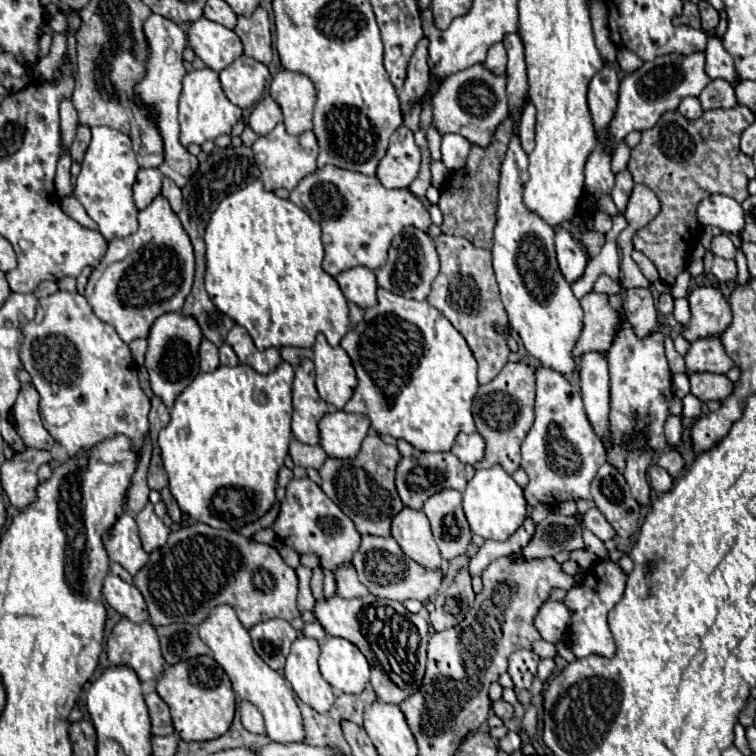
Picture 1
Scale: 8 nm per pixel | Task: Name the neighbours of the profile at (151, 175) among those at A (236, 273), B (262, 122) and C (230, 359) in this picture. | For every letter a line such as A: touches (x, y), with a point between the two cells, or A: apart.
A: apart
B: apart
C: apart

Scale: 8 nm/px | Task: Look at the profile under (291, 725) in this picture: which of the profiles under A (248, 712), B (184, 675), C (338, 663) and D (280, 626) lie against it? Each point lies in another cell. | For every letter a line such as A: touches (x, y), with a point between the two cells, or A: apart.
A: touches (258, 710)
B: touches (225, 673)
C: apart
D: touches (259, 655)

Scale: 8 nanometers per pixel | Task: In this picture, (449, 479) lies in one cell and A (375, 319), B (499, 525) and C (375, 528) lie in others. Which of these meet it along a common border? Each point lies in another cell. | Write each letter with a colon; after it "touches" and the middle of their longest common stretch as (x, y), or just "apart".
A: touches (435, 452)
B: touches (468, 481)
C: touches (395, 484)

